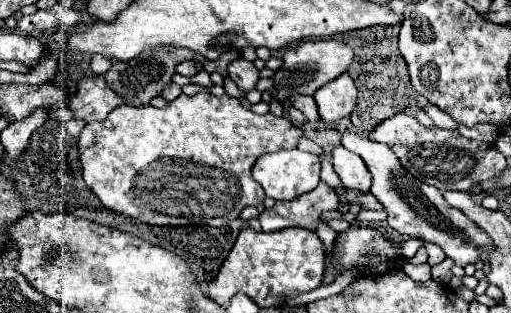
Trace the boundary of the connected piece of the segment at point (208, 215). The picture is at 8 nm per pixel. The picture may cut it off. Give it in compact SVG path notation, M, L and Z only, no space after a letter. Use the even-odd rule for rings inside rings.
M200 92L194 96L180 94L166 108L114 108L106 120L84 126L78 138L78 152L84 182L100 198L104 208L152 226L186 226L194 222L190 218L210 226L226 226L238 218L244 206L258 206L266 198L262 186L250 176L256 158L264 152L296 148L300 136L302 130L288 118L278 118L272 112L260 116L244 108L240 98L216 98L210 92Z

